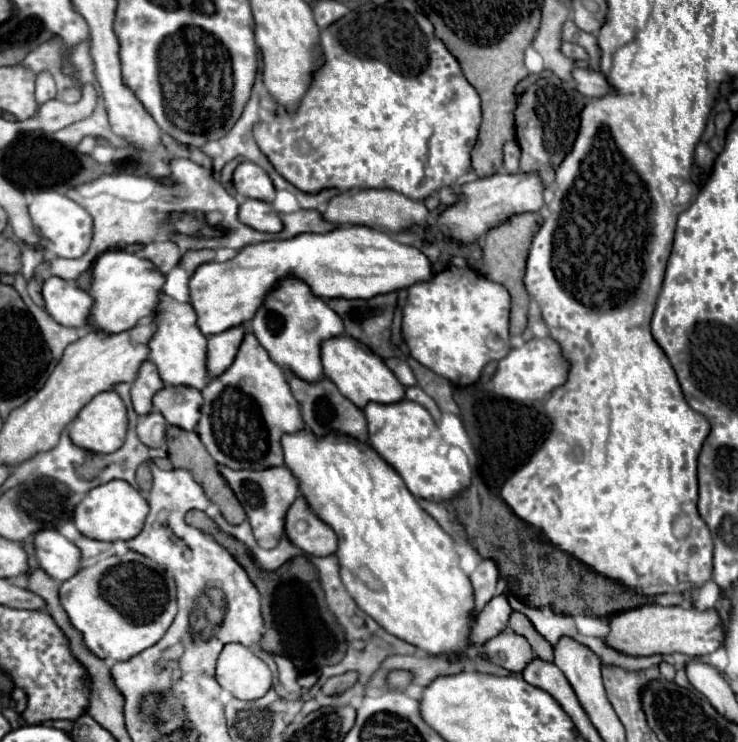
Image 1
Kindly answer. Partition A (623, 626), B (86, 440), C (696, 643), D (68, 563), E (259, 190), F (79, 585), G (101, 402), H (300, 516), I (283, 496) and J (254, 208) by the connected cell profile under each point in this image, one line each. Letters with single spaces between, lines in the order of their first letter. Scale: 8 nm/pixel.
A C
B G
D
E
F
H
I
J

